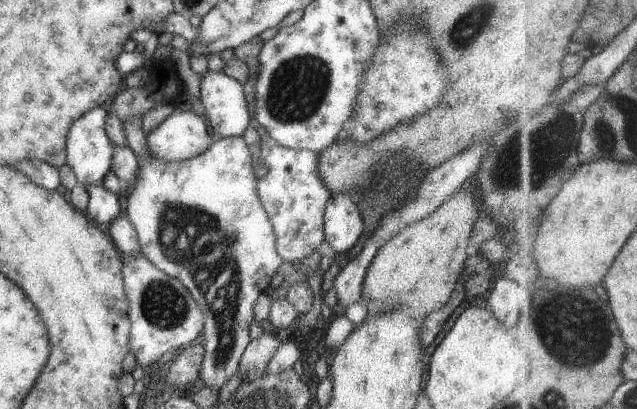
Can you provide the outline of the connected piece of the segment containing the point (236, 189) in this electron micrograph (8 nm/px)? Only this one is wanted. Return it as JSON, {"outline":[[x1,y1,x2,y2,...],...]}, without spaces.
{"outline":[[139,116,127,118,122,126,125,130,125,142,127,142,127,147,135,156,135,162,137,162,138,167,133,188,131,188,131,192,122,201,123,210,127,216,126,220,133,226,133,230,135,230,139,251,142,256,148,262,151,262,151,265,155,266,157,270,167,274,170,278,175,278,184,288,187,288,190,296,197,302,197,308,203,314,203,327,198,336,204,349,203,361,201,362,198,376,205,386,219,391,220,387,223,386,223,382,238,368,241,354,250,340,248,327,252,322,252,307,255,301,260,294,269,289,272,276,277,274,276,270,284,262,283,258,279,256,279,252,275,249,276,243,273,228,271,228,269,218,265,210,263,210,259,198,257,198,257,192,255,192,255,176,252,170,251,152,249,152,249,148,247,148,247,144,245,144,242,137,221,137,219,140,212,142,209,148,203,154,199,154,199,156,195,156,184,162,163,162,163,160,159,160,159,158,155,158,155,156,151,156,147,152,147,144,145,144,143,130,140,128,141,119]]}

